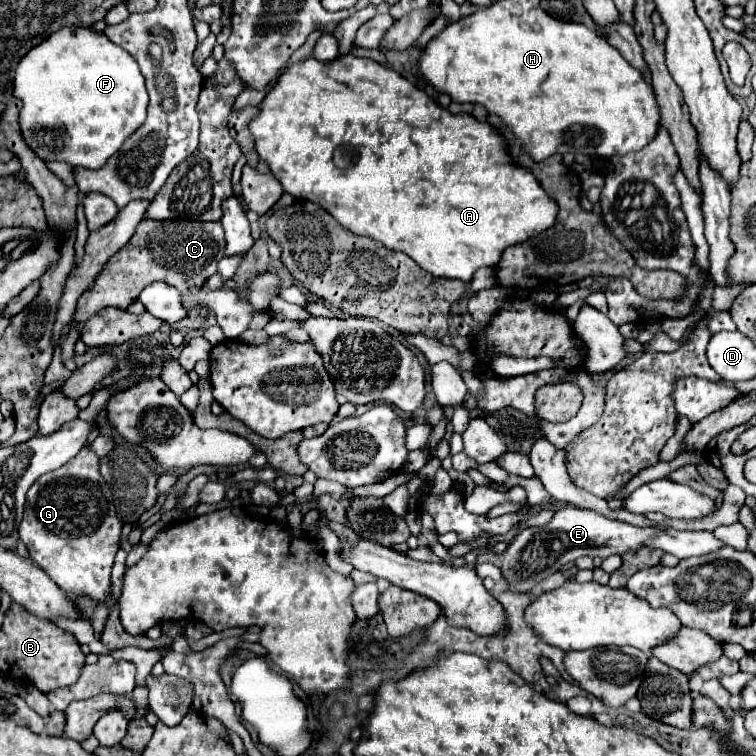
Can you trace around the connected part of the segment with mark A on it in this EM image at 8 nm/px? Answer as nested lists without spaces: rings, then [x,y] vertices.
[[[354,54],[338,56],[330,62],[320,62],[316,58],[308,58],[302,62],[296,62],[278,76],[276,84],[268,90],[266,98],[260,102],[256,116],[248,124],[250,134],[256,142],[256,152],[260,160],[264,160],[272,172],[272,176],[282,184],[284,192],[288,192],[294,198],[310,200],[320,204],[324,210],[328,210],[342,226],[352,230],[358,236],[368,236],[376,242],[382,242],[388,250],[404,252],[416,264],[434,274],[434,276],[446,276],[446,278],[460,278],[464,282],[470,282],[474,272],[482,266],[496,266],[502,250],[506,246],[514,246],[518,242],[524,242],[526,238],[546,230],[550,224],[554,224],[558,206],[548,194],[538,186],[538,180],[526,172],[518,170],[506,158],[506,146],[504,140],[490,128],[488,122],[478,122],[470,114],[450,114],[446,108],[440,108],[430,96],[426,96],[422,90],[418,90],[414,84],[410,84],[406,78],[402,78],[398,72],[386,68],[384,64],[378,64],[370,58],[358,58]]]

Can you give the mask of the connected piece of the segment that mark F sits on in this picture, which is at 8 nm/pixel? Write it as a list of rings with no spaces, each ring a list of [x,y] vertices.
[[[64,26],[28,50],[16,66],[12,94],[22,100],[20,132],[34,154],[44,162],[58,160],[82,168],[106,164],[106,158],[118,152],[122,142],[146,120],[148,106],[144,76],[140,74],[136,60],[104,32],[86,26]]]

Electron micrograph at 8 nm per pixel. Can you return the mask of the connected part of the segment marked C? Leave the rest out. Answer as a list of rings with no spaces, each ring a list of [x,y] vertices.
[[[142,220],[130,242],[106,262],[94,286],[80,296],[72,322],[78,328],[78,332],[82,332],[82,326],[90,316],[94,316],[106,306],[126,310],[126,306],[138,298],[144,286],[158,280],[178,288],[180,292],[186,290],[186,286],[202,286],[216,272],[218,262],[224,258],[224,250],[226,238],[220,222]]]

